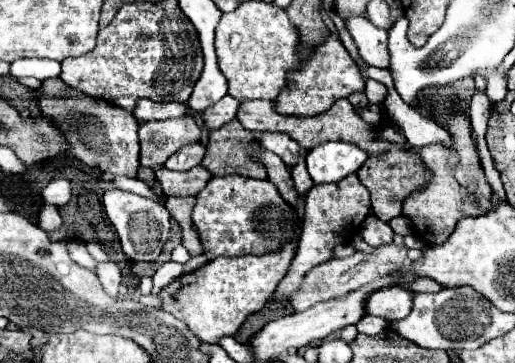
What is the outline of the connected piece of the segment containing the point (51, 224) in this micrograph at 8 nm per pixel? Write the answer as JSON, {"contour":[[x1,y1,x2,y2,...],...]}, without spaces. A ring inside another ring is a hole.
{"contour":[[45,204,39,213,38,226,45,231,57,231,61,223,59,209,55,205]]}

